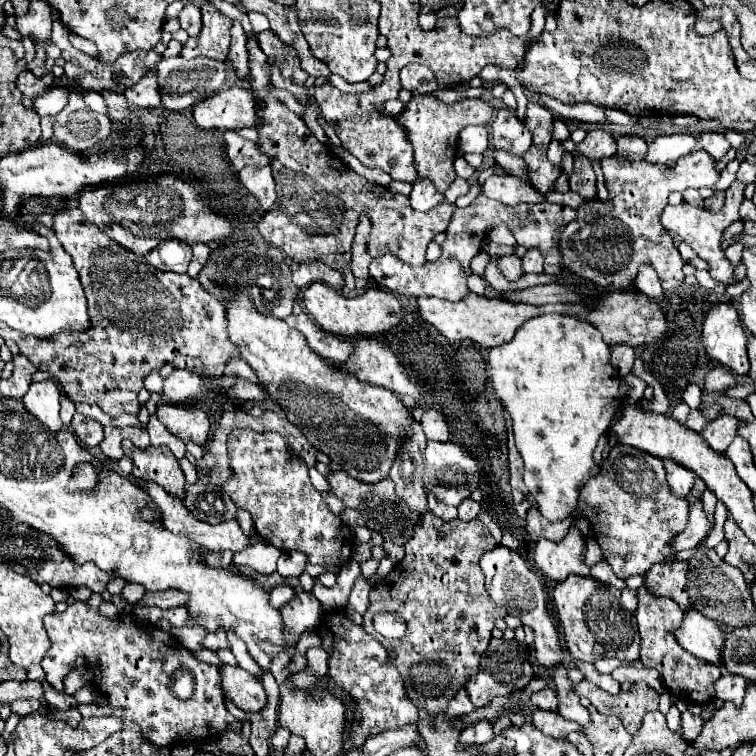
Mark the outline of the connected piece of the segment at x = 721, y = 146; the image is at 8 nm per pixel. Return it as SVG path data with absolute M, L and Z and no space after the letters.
M702 133L698 137L698 147L704 149L714 161L720 161L732 149L722 133Z

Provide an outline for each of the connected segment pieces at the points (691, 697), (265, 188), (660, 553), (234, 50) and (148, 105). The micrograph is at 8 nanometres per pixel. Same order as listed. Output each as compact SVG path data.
M640 587L638 589L638 609L636 609L636 621L638 621L638 631L642 637L640 643L640 661L646 667L654 667L658 669L662 683L666 685L666 689L676 697L676 699L684 699L686 703L698 703L698 705L706 705L710 701L716 699L716 691L714 691L714 681L722 675L720 667L706 663L694 655L690 655L688 651L684 651L678 641L674 631L680 627L682 623L682 609L678 607L678 603L674 603L672 599L664 599L664 597L654 597L648 589Z
M244 167L238 173L240 183L248 189L250 195L254 195L262 207L262 211L270 211L270 207L276 201L276 191L274 191L274 179L270 173L270 167Z
M616 447L608 453L606 463L600 473L594 475L580 491L578 507L574 511L576 517L586 517L594 529L594 539L598 541L604 559L612 565L614 573L620 579L628 579L630 575L644 575L654 563L668 563L676 551L670 547L674 535L682 533L688 523L688 501L670 493L666 483L666 471L660 459L630 447Z
M234 21L232 27L232 45L230 45L230 53L226 63L230 63L230 67L234 69L236 77L240 81L246 81L248 77L248 49L246 49L246 33L242 29L242 25L238 21Z
M150 69L136 85L124 91L128 105L138 109L152 109L160 105L160 93L156 83L156 69Z

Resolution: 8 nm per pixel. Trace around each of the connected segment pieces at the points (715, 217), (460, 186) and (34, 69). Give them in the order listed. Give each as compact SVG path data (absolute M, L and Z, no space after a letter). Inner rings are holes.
M734 181L734 183L728 187L728 191L726 191L726 203L724 203L724 207L722 207L718 213L700 209L700 207L692 207L692 205L688 205L688 203L680 203L680 205L676 205L676 207L670 207L670 205L668 205L668 207L664 209L662 219L660 219L660 223L664 225L666 231L678 235L684 243L688 243L688 245L696 251L696 255L698 255L702 261L706 261L706 263L710 265L710 267L708 267L708 273L712 275L714 281L718 281L718 283L722 283L722 285L738 283L738 279L736 279L736 275L734 275L734 267L732 267L730 261L726 259L726 255L724 255L724 251L722 251L720 245L722 245L722 235L724 235L724 231L726 231L732 223L740 221L738 209L740 209L740 203L744 201L744 189L746 189L746 183L744 183L744 181Z
M458 177L458 179L454 181L454 185L444 193L444 199L446 199L448 203L454 203L460 195L466 195L466 193L468 193L468 181Z
M35 42L34 47L36 50L36 55L32 63L28 63L26 68L31 70L31 72L39 77L42 76L42 74L46 73L46 69L44 66L45 60L47 58L47 54L44 48L38 46Z

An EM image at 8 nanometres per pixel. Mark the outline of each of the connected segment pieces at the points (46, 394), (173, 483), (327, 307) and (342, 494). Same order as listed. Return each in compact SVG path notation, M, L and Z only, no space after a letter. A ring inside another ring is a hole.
M54 381L32 383L28 393L22 399L28 413L40 419L50 431L58 431L62 427L60 421L60 391Z
M122 443L124 453L134 461L134 477L142 481L152 481L160 485L166 493L182 499L184 495L184 475L178 459L164 445L148 447L144 451L136 449L132 443Z
M322 281L312 283L306 291L304 291L304 307L308 311L308 315L328 333L338 335L338 337L370 337L370 335L378 335L378 333L386 333L388 329L396 327L402 319L402 305L400 301L380 289L368 289L364 295L358 295L354 299L348 299L344 295L340 295L336 289L328 287Z
M334 471L330 475L328 483L332 487L332 493L336 497L340 497L346 507L360 511L364 515L364 519L366 519L368 529L378 531L384 537L384 541L392 541L394 545L404 547L406 539L410 539L410 535L414 535L414 523L418 523L418 519L422 517L422 513L410 511L410 507L406 507L406 503L404 505L400 503L398 495L394 491L394 483L390 479L384 479L380 483L368 485L368 483L360 483L356 479L352 479L344 471Z

